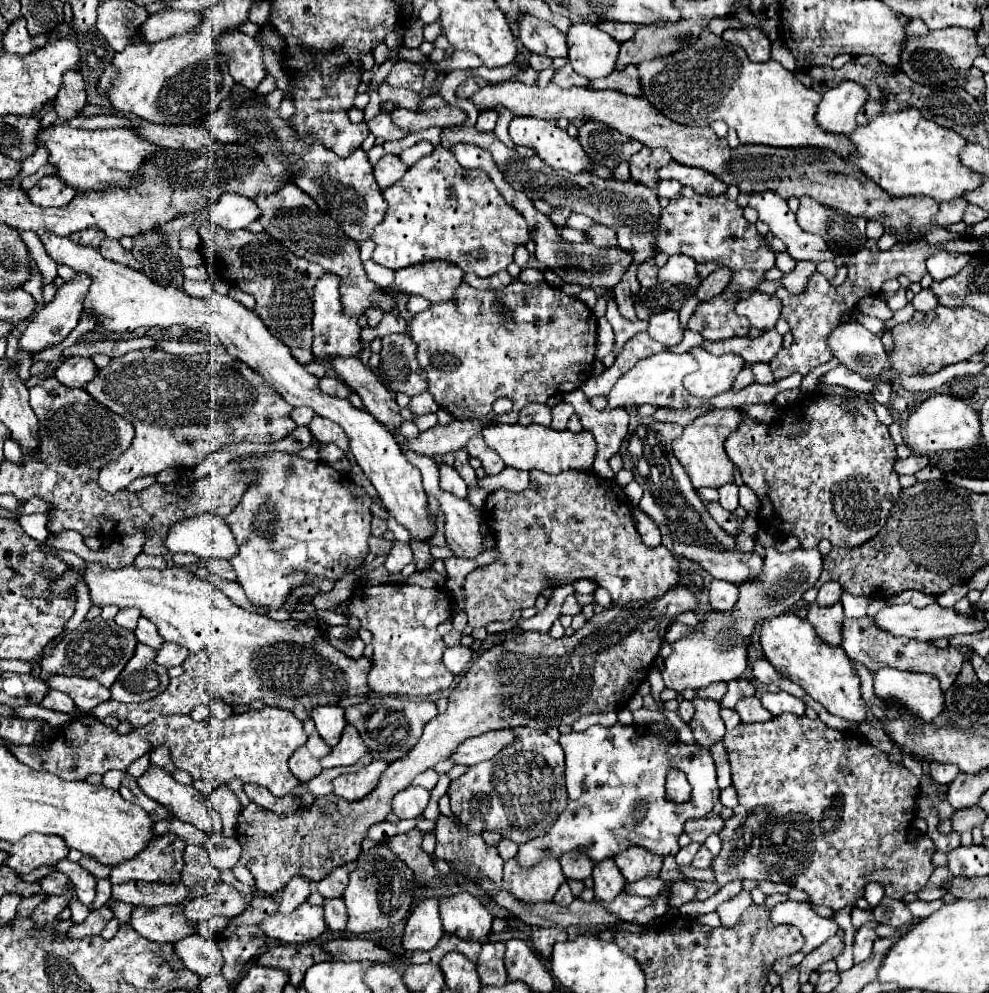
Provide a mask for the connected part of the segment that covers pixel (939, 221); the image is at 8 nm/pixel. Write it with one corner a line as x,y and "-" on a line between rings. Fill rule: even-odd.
957,199
957,201
945,201
941,203
941,209
937,213
937,219
935,219
935,225
939,227
947,227
947,225
953,225
953,223
959,223
963,219
963,213
965,213
965,207
969,203
965,199

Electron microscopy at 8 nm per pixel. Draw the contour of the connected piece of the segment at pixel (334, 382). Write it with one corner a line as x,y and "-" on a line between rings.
323,377
323,379
319,381
319,389
321,389
323,393
327,393
327,395
341,397
341,399
345,399
345,397
351,393
351,389
349,389
345,383
341,383
339,379
331,379
331,377

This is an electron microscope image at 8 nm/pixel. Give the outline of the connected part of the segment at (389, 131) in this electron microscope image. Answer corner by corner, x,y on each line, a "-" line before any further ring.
379,113
377,117
373,117
371,121
367,121
369,131
381,139
381,141
393,141
393,139
403,139
405,133
401,133
393,123
391,123
391,115
387,113

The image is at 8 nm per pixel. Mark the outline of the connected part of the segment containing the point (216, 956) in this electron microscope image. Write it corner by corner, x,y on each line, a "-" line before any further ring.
197,933
193,937
187,937
187,939
173,943
173,949
175,949
177,957
181,957
181,961
193,973
197,973
201,977
215,975
223,967
223,957
221,957
217,943
205,939

